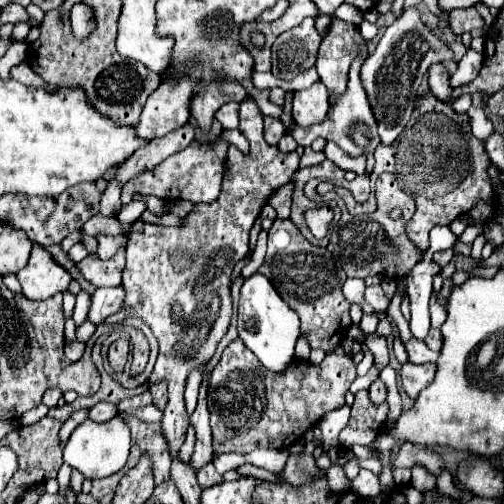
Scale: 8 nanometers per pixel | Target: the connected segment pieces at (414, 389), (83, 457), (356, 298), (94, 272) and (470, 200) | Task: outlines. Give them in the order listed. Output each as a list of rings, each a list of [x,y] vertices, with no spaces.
[[[403,363],[403,367],[401,367],[401,381],[411,399],[423,387],[427,387],[433,381],[433,377],[435,377],[435,363],[423,363],[423,365]]]
[[[113,417],[105,423],[91,423],[89,419],[83,421],[69,437],[63,447],[63,461],[77,469],[85,479],[103,479],[117,471],[121,471],[129,457],[129,427],[123,417]]]
[[[347,278],[343,285],[342,292],[350,303],[356,303],[361,306],[364,314],[373,314],[375,310],[364,299],[365,290],[364,279]]]
[[[119,249],[115,257],[107,261],[101,261],[97,255],[87,255],[81,263],[77,263],[77,269],[95,287],[119,287],[123,263],[125,263],[125,249]]]
[[[427,91],[399,139],[391,147],[379,145],[375,149],[375,167],[369,179],[375,183],[385,171],[399,179],[403,191],[407,191],[417,205],[405,233],[419,251],[427,251],[429,231],[435,225],[449,225],[457,217],[467,215],[479,201],[495,201],[487,173],[489,167],[491,161],[483,149],[483,141],[471,135],[467,117],[455,113],[451,105],[445,105]]]

